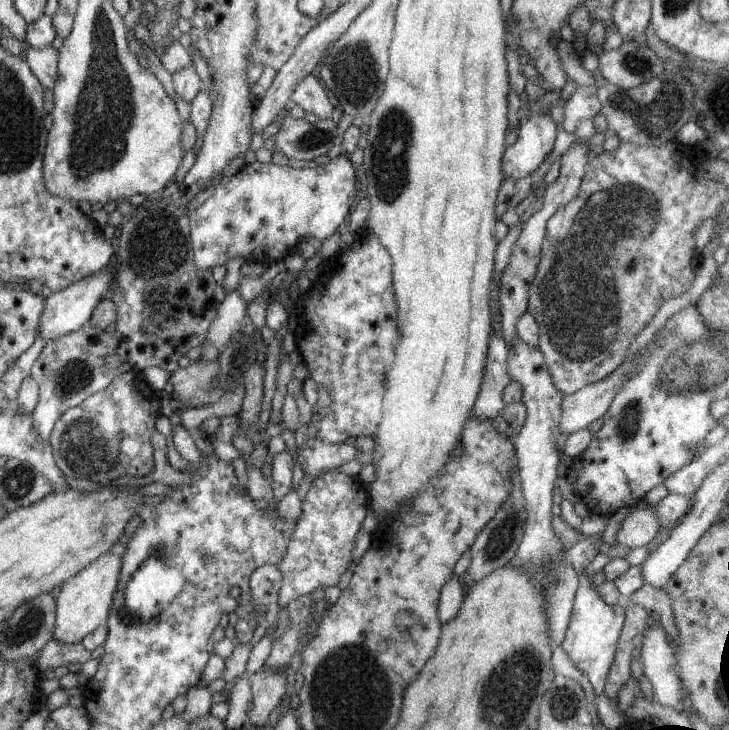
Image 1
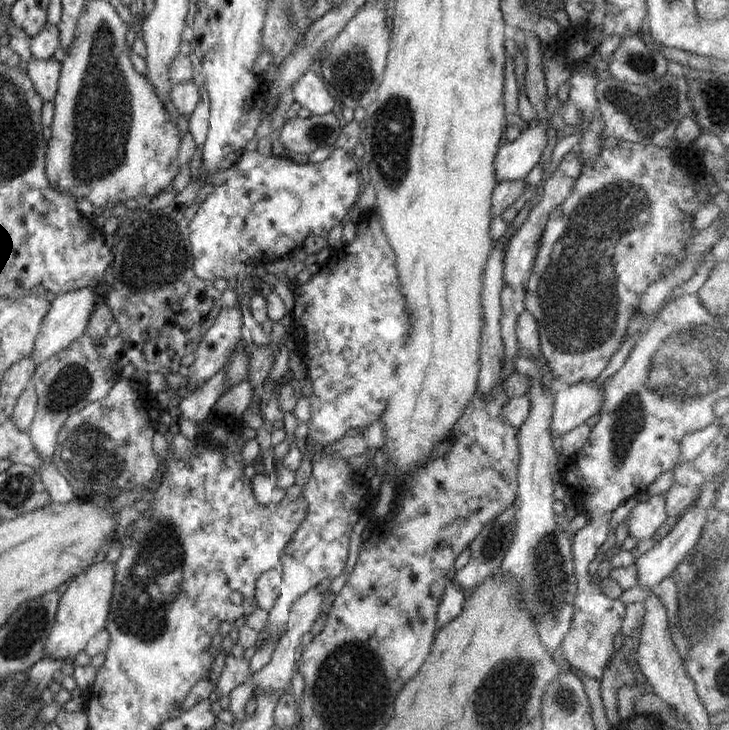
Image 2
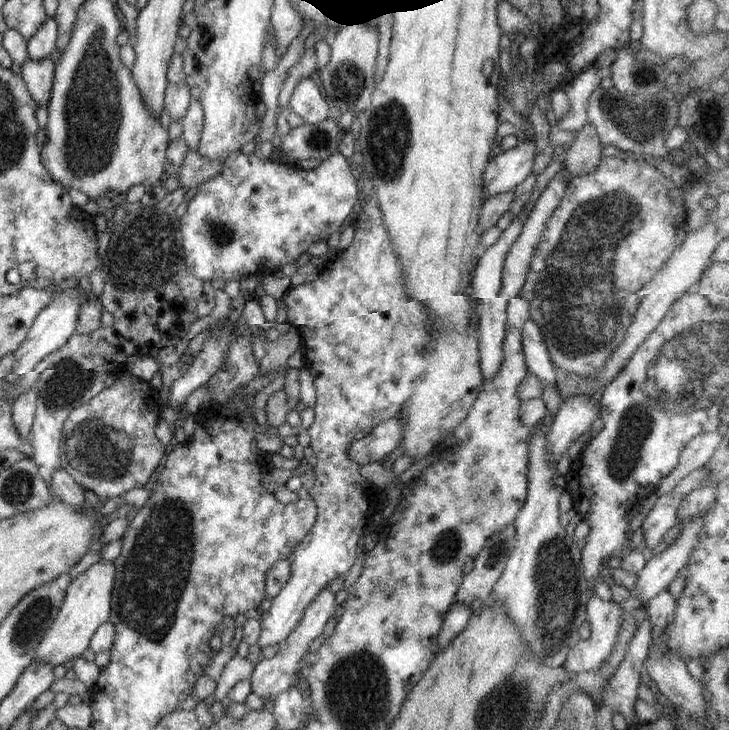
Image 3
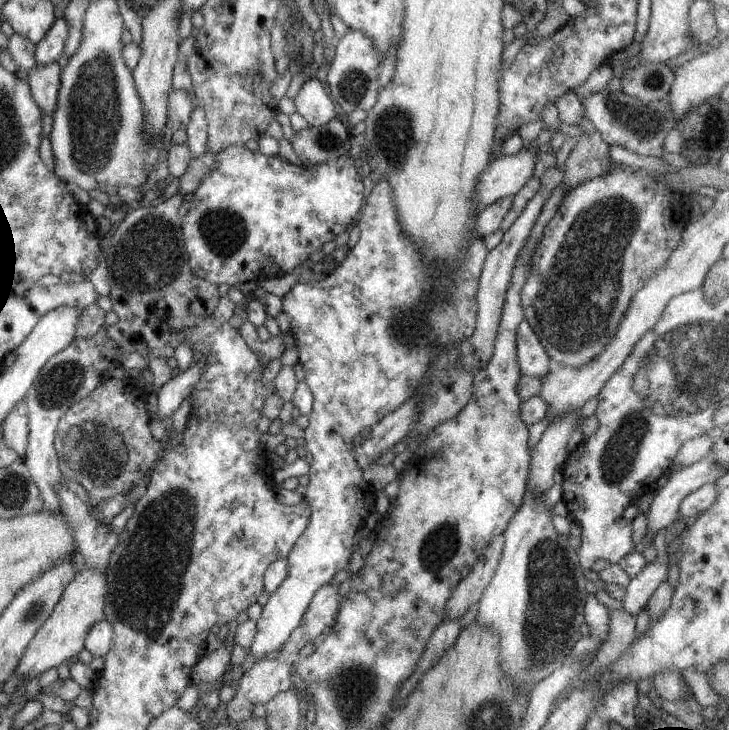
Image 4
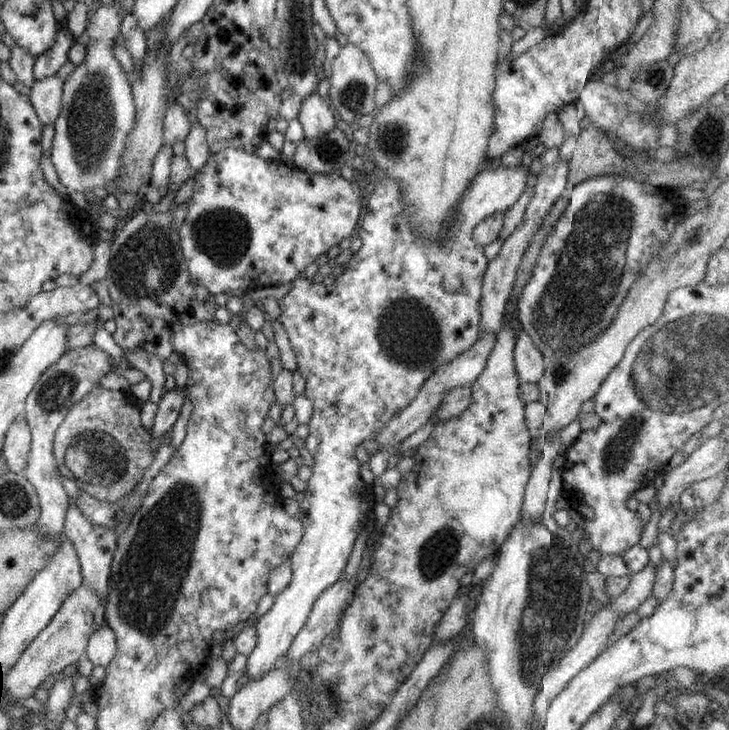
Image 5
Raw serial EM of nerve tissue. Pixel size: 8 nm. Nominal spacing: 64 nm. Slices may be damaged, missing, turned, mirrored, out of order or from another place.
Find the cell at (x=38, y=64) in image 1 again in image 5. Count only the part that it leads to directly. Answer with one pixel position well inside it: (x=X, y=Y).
(x=46, y=95)

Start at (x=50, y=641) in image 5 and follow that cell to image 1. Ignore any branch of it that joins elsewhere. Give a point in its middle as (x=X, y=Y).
(x=84, y=605)

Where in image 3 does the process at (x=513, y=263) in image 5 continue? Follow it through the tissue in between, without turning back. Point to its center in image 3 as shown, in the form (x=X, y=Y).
(x=487, y=282)

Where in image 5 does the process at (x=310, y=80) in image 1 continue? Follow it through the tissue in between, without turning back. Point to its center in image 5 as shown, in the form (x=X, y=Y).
(x=316, y=115)

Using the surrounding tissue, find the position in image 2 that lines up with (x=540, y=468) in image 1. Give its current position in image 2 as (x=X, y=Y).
(x=539, y=462)

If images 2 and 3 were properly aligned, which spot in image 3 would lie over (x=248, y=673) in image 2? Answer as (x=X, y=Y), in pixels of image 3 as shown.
(x=252, y=667)

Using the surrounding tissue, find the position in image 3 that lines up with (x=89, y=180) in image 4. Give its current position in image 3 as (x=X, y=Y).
(x=84, y=180)

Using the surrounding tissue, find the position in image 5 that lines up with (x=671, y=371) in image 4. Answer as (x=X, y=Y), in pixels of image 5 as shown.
(x=671, y=364)

